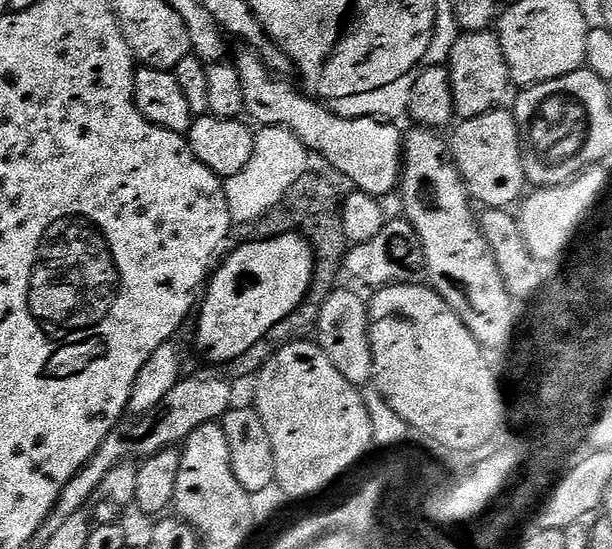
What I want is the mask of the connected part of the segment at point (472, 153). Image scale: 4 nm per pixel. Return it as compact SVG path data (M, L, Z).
M504 111L487 112L478 118L460 120L455 125L457 128L452 140L450 136L451 159L464 179L469 196L477 205L484 204L485 209L511 209L511 204L525 195L524 151L520 149L522 128L516 125L517 117L511 111Z

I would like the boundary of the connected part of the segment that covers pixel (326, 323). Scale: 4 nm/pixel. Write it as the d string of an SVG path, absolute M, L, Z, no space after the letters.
M344 286L326 298L326 306L322 306L322 314L316 323L318 343L322 350L338 366L338 374L346 378L346 382L357 386L368 386L374 380L374 358L372 357L372 334L370 331L370 304L356 292Z

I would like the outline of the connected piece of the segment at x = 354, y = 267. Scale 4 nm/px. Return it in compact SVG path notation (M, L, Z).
M406 218L389 219L378 238L365 244L353 244L344 258L343 271L356 280L369 284L372 290L388 288L391 284L415 284L425 279L428 263L424 260L424 247Z

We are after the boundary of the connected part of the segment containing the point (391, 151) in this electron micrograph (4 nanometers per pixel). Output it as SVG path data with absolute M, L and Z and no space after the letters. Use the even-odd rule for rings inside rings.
M240 50L234 57L234 63L238 70L238 78L242 78L242 94L246 98L244 111L249 121L257 120L257 125L266 128L285 128L290 130L292 135L298 137L300 141L308 147L309 153L313 157L321 156L334 171L340 176L345 176L352 183L353 189L365 192L377 198L385 198L397 191L402 179L402 161L404 159L405 133L399 132L395 128L395 123L384 118L374 116L340 116L333 112L327 104L320 103L319 100L300 92L291 83L291 79L275 76L262 62L262 58L251 50Z

